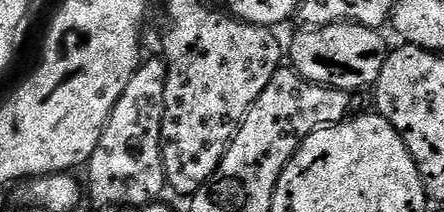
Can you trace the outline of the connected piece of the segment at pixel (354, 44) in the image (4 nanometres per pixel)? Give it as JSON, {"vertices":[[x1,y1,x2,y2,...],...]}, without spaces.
{"vertices":[[343,22,323,28,307,27,302,31,306,32,296,33,290,44,288,40,288,60,294,71,305,80,323,84,326,88,339,88,341,92,351,94,357,94,361,88,373,89,377,84,388,55,386,40,379,29]]}

